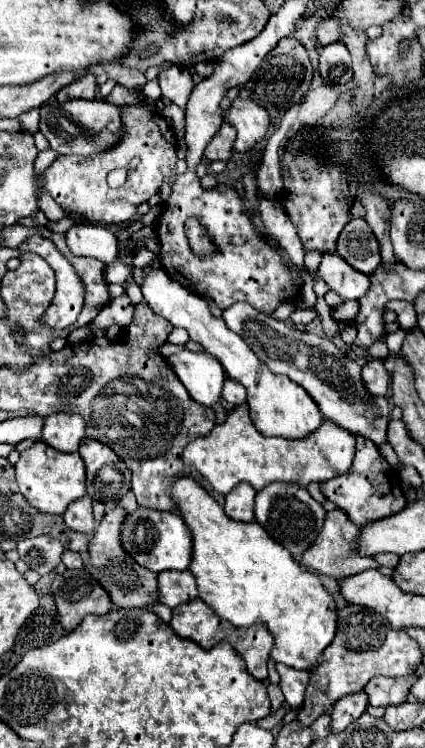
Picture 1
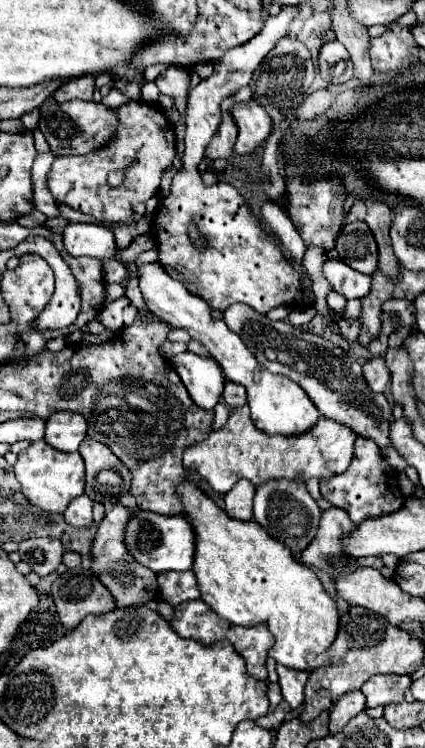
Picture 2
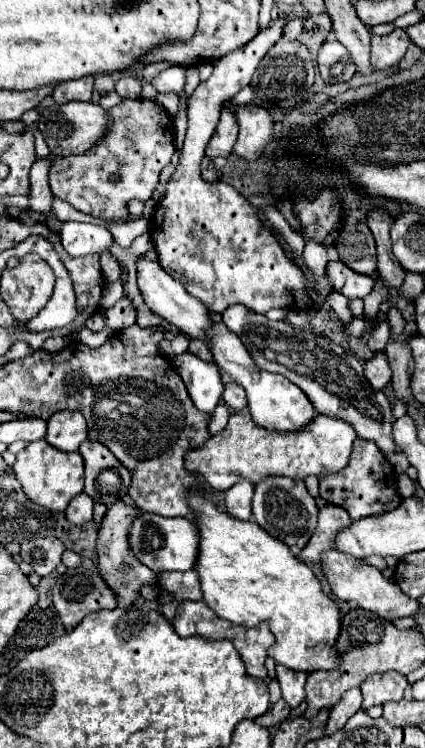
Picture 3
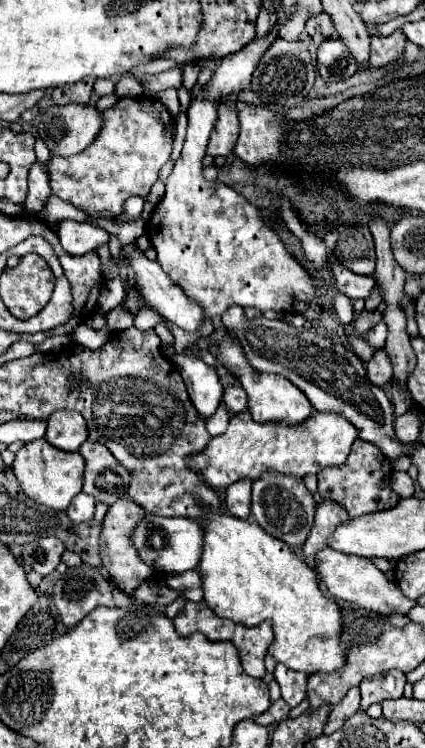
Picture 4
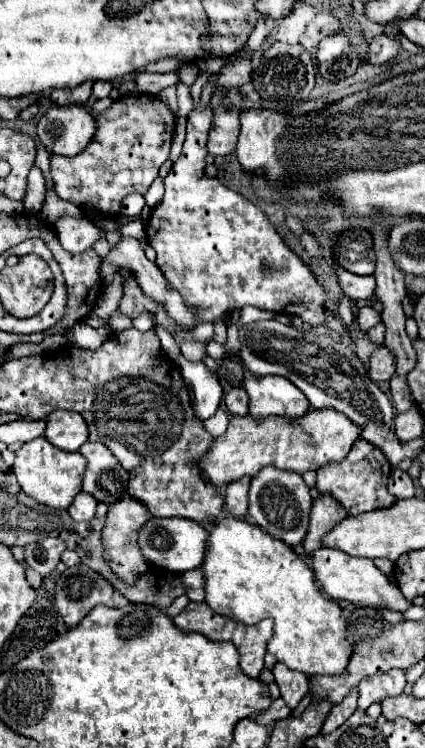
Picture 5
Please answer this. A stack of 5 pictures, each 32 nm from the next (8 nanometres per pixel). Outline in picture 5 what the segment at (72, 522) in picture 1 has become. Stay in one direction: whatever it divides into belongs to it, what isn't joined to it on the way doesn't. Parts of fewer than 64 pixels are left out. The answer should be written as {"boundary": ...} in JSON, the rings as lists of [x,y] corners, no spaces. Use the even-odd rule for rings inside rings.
{"boundary":[[[80,492],[80,494],[76,494],[74,502],[70,504],[68,514],[70,514],[70,518],[76,520],[76,522],[92,520],[94,514],[96,514],[96,504],[98,504],[98,502],[96,502],[92,496],[88,496],[86,492]]]}

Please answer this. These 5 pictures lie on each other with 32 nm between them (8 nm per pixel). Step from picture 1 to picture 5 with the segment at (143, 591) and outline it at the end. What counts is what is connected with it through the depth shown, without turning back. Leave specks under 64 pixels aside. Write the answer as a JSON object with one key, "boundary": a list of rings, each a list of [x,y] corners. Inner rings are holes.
{"boundary":[[[124,496],[120,498],[118,502],[110,504],[110,510],[106,514],[106,524],[104,524],[104,530],[102,530],[102,548],[104,548],[104,560],[108,564],[108,568],[122,580],[126,582],[128,586],[136,584],[138,578],[142,574],[146,574],[148,570],[148,564],[146,560],[140,556],[140,548],[136,544],[136,532],[142,528],[144,520],[148,520],[148,510],[138,502],[138,500],[132,500],[130,496]]]}

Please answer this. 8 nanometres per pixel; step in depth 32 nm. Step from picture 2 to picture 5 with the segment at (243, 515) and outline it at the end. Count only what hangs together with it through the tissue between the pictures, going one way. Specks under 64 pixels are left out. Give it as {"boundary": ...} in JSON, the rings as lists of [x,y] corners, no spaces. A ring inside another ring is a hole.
{"boundary":[[[236,480],[236,484],[228,484],[226,488],[226,508],[232,516],[244,518],[248,514],[248,490],[250,480]]]}

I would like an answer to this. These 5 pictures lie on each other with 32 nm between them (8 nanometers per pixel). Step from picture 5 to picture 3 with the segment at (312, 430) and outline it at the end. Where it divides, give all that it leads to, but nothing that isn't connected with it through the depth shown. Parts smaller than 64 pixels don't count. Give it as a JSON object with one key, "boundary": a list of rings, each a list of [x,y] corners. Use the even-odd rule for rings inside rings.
{"boundary":[[[242,408],[230,414],[228,426],[222,432],[212,434],[202,446],[188,450],[184,466],[190,472],[204,476],[214,490],[226,492],[238,478],[248,478],[252,484],[258,484],[268,476],[304,480],[308,476],[340,472],[350,462],[354,440],[356,432],[350,424],[328,416],[316,416],[316,422],[308,424],[304,432],[288,432],[288,436],[284,436],[284,432],[264,432],[264,428],[256,428],[256,424],[252,424],[249,409]]]}

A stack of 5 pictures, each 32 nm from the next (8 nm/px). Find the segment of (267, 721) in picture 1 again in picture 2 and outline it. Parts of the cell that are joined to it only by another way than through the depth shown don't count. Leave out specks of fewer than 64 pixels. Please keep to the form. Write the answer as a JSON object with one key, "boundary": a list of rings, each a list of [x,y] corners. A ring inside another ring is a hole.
{"boundary":[[[278,706],[276,710],[272,710],[272,712],[268,712],[266,716],[258,718],[256,724],[258,724],[260,728],[272,730],[272,728],[278,728],[278,726],[284,722],[284,716],[286,716],[286,708],[284,708],[284,706]]]}

